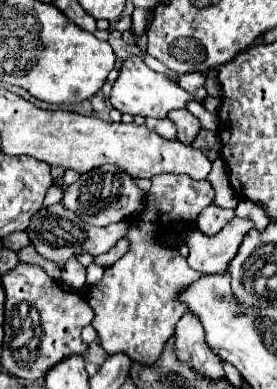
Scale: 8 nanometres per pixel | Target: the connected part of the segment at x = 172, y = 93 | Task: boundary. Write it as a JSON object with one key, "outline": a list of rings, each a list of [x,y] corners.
{"outline":[[[130,55],[122,69],[120,75],[112,87],[110,93],[110,103],[114,109],[120,113],[130,113],[130,115],[144,115],[144,117],[160,117],[164,119],[172,109],[180,109],[186,105],[186,101],[201,101],[208,96],[205,87],[201,87],[194,94],[186,93],[180,89],[178,83],[170,81],[166,75],[152,71],[140,57]]]}

